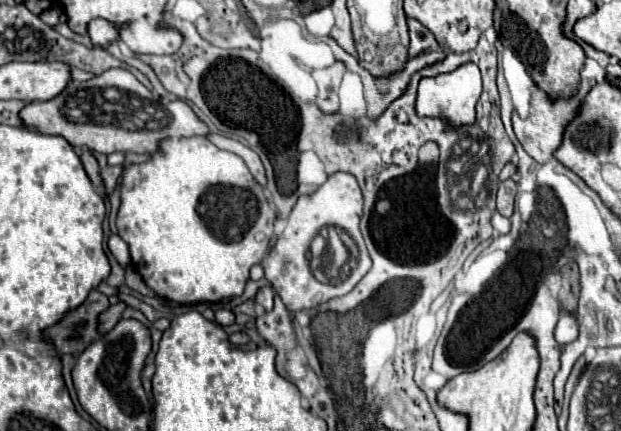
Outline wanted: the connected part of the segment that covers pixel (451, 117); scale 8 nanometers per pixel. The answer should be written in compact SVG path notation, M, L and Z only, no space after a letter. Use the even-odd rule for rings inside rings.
M462 63L454 71L420 79L414 109L418 117L442 117L450 129L458 131L464 125L474 125L476 103L480 99L480 93L482 93L482 79L480 79L478 65Z

